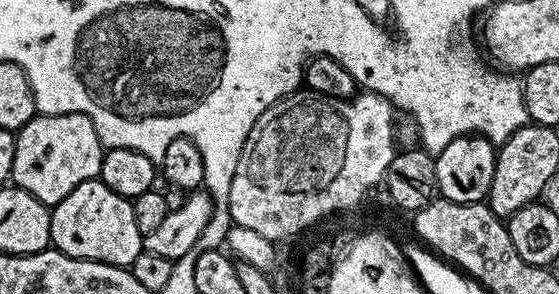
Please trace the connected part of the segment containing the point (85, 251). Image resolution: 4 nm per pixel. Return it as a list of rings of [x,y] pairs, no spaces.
[[[101,179],[89,180],[68,198],[53,205],[50,213],[50,242],[57,251],[72,258],[91,260],[101,264],[114,264],[129,269],[131,262],[144,249],[142,235],[136,230],[136,214],[133,203],[127,197],[108,190]]]

